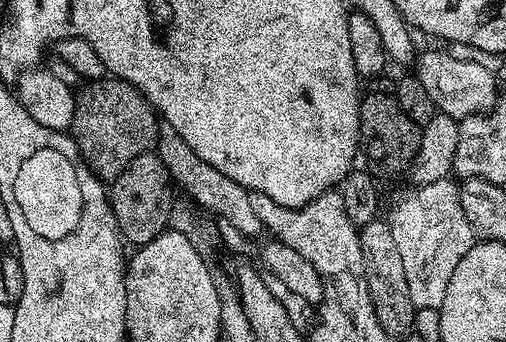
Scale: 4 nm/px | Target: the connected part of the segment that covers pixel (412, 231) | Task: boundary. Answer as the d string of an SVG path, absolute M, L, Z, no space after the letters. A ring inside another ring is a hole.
M455 179L421 184L412 191L416 192L410 193L390 215L394 243L402 257L412 305L417 310L439 310L458 262L462 262L472 248L474 233L470 222L466 222L466 214L462 214L460 189Z

